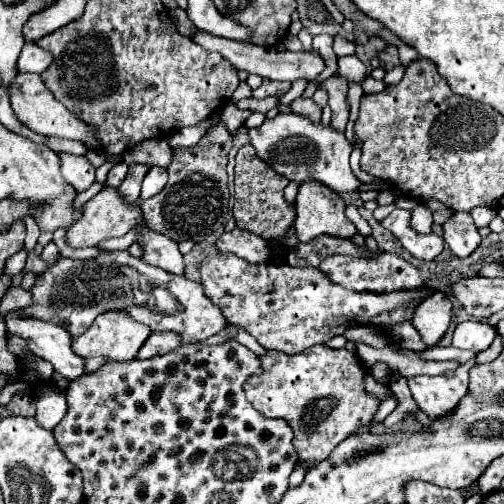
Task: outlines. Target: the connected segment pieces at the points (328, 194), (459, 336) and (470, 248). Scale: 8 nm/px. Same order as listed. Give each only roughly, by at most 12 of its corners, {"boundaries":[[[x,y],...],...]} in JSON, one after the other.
{"boundaries":[[[320,182],[296,198],[300,242],[328,234],[352,240],[344,200]],[[480,320],[460,322],[452,346],[482,352],[496,330]],[[454,212],[442,224],[444,242],[458,258],[482,240],[470,212]]]}

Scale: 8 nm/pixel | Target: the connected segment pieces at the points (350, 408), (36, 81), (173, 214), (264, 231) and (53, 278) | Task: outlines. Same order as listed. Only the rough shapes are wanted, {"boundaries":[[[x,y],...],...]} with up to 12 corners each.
{"boundaries":[[[346,348],[268,350],[244,382],[306,472],[372,420]],[[38,74],[8,86],[14,114],[42,136],[98,148],[94,128],[48,92]],[[216,124],[172,148],[146,226],[204,242],[228,218],[232,134]],[[252,146],[236,156],[236,226],[280,240],[294,220],[288,180]],[[128,250],[60,258],[22,308],[72,338],[128,312],[202,342],[228,326],[202,284]]]}

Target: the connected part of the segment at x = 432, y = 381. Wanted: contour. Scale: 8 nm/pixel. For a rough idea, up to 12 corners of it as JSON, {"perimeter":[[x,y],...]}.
{"perimeter":[[476,358],[456,376],[408,378],[412,396],[430,420],[444,418],[468,389]]}

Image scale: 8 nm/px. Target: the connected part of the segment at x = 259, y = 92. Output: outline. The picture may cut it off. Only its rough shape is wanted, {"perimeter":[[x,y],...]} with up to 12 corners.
{"perimeter":[[268,80],[254,90],[256,98],[284,96],[292,84]]}

